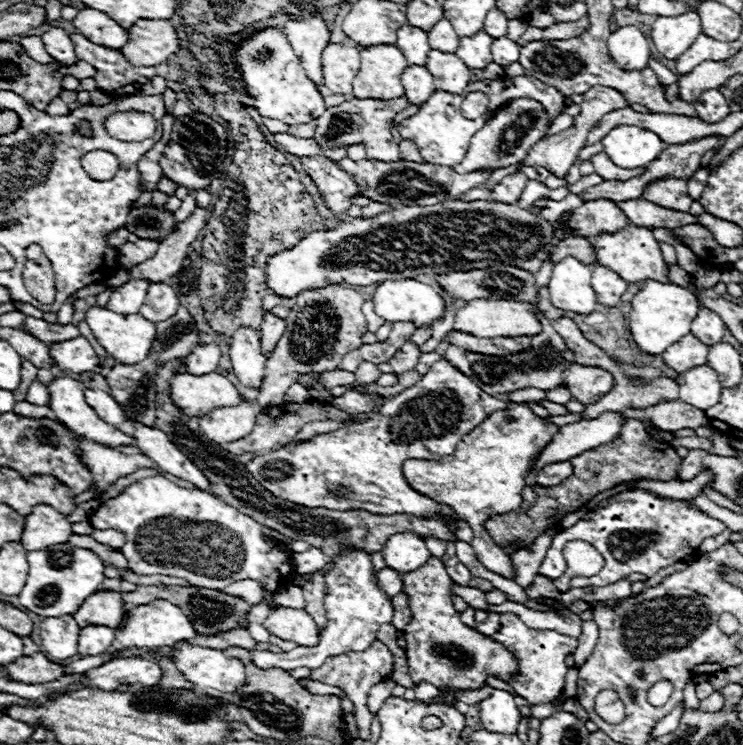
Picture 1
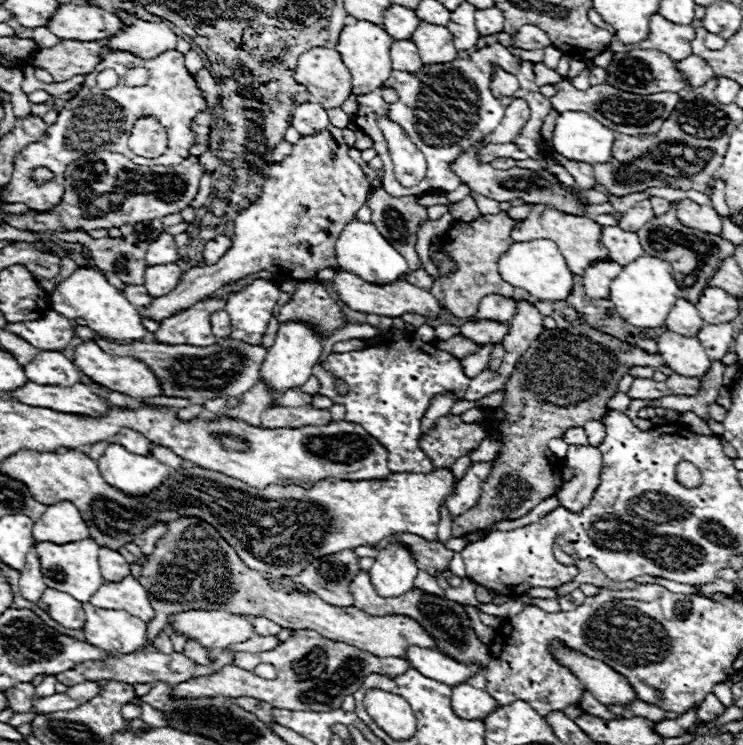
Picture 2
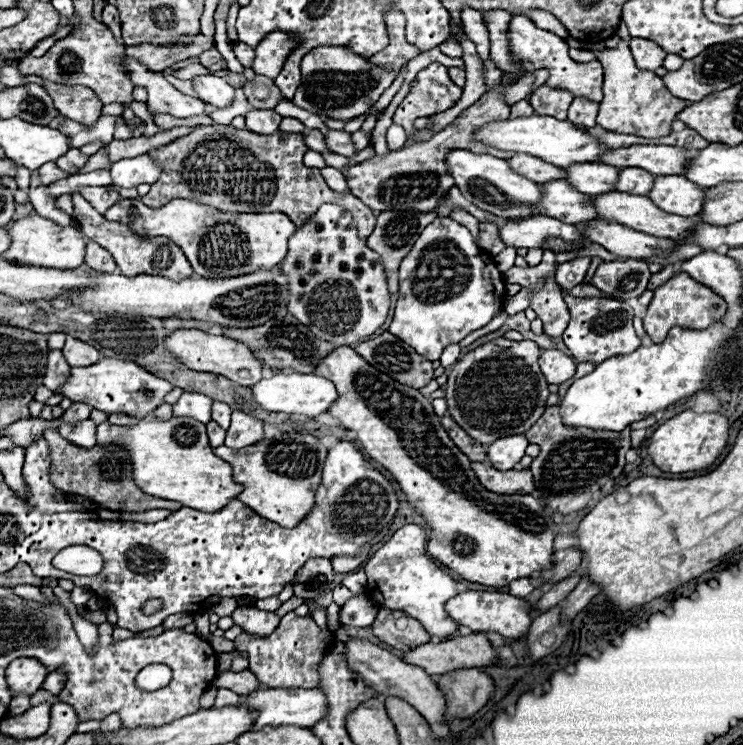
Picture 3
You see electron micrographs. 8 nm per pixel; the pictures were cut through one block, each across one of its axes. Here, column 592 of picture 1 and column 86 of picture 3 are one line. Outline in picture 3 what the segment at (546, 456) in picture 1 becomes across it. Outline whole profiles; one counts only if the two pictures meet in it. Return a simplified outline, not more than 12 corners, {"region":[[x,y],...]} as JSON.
{"region":[[90,418],[62,422],[62,438],[82,448],[96,444],[96,424]]}

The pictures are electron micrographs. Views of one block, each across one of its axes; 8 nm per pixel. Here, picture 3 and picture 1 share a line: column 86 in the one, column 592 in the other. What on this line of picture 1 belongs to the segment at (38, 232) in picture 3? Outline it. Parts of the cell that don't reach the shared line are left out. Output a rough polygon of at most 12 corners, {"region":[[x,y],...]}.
{"region":[[650,228],[592,238],[596,262],[626,282],[668,282]]}

